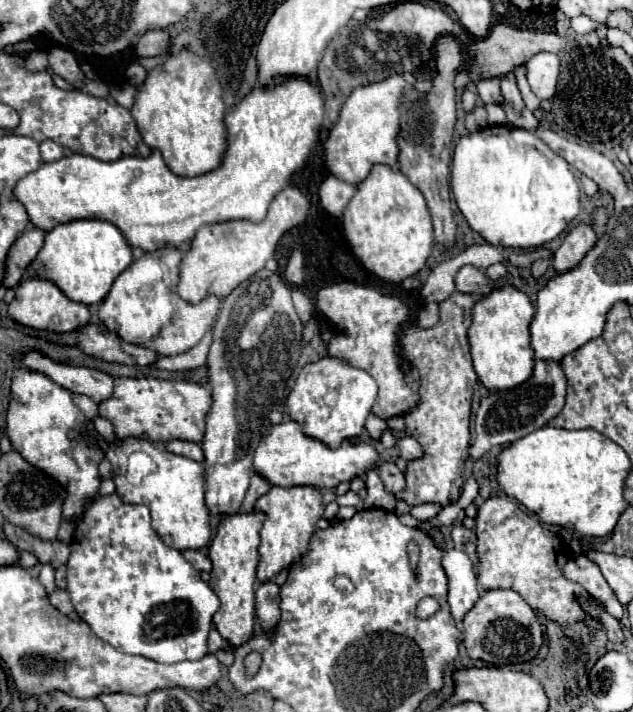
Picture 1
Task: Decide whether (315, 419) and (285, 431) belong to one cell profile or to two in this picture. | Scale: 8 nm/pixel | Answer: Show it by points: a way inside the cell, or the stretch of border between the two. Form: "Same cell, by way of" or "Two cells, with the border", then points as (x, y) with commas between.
Two cells, with the border (286, 418), (297, 422), (302, 427), (302, 432), (306, 436), (319, 440), (328, 448), (339, 448), (340, 444), (344, 443), (344, 440), (349, 440)

